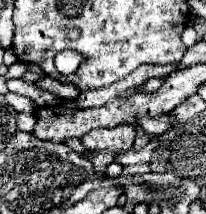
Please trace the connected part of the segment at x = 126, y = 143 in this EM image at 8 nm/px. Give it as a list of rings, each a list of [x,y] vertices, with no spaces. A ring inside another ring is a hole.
[[[128,124],[120,126],[120,128],[98,128],[88,132],[82,138],[82,144],[88,150],[98,152],[96,156],[92,156],[92,164],[96,166],[98,172],[106,172],[106,166],[110,162],[114,162],[114,156],[118,152],[126,152],[132,148],[136,136],[136,128],[130,128]]]

